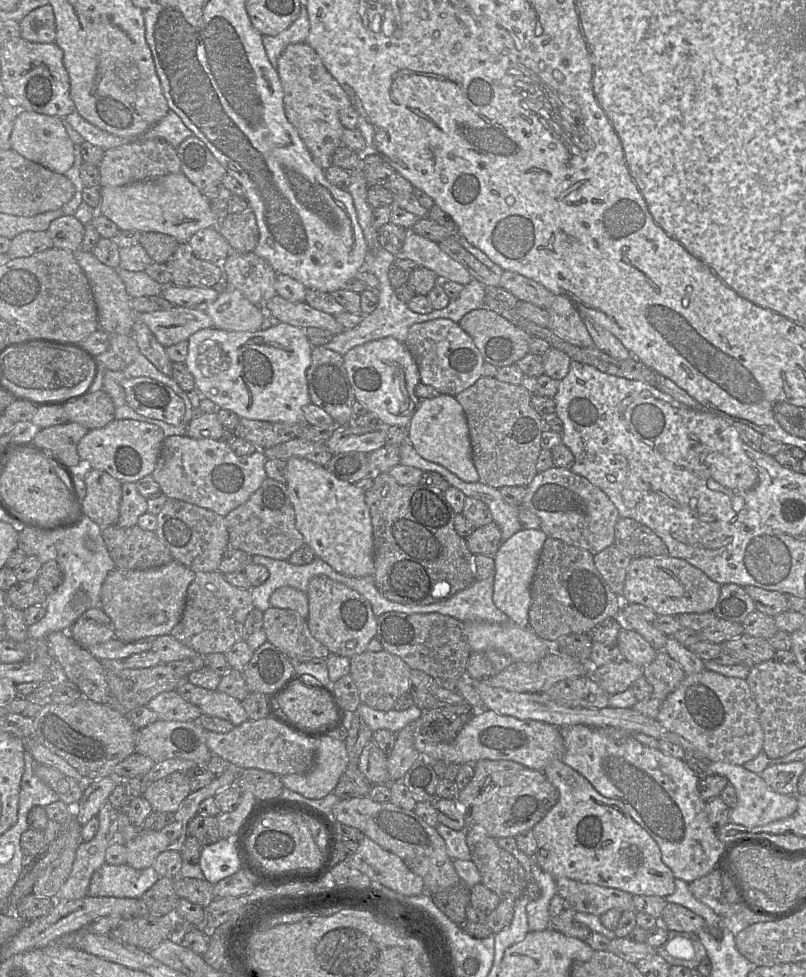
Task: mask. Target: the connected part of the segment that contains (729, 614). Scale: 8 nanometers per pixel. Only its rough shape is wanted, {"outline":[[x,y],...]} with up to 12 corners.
{"outline":[[737,584],[721,585],[712,610],[742,623],[755,605]]}

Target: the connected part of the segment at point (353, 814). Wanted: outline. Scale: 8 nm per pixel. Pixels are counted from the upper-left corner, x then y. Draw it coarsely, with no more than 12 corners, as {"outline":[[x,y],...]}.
{"outline":[[340,799],[334,821],[400,857],[431,895],[460,882],[414,810]]}

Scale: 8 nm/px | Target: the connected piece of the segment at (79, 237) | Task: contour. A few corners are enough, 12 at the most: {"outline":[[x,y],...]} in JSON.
{"outline":[[63,215],[47,230],[53,247],[77,252],[84,225]]}

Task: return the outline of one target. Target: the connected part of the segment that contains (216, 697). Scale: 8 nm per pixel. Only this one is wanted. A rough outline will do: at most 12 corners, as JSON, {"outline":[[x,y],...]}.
{"outline":[[224,692],[209,694],[202,714],[234,726],[248,720],[241,701]]}

